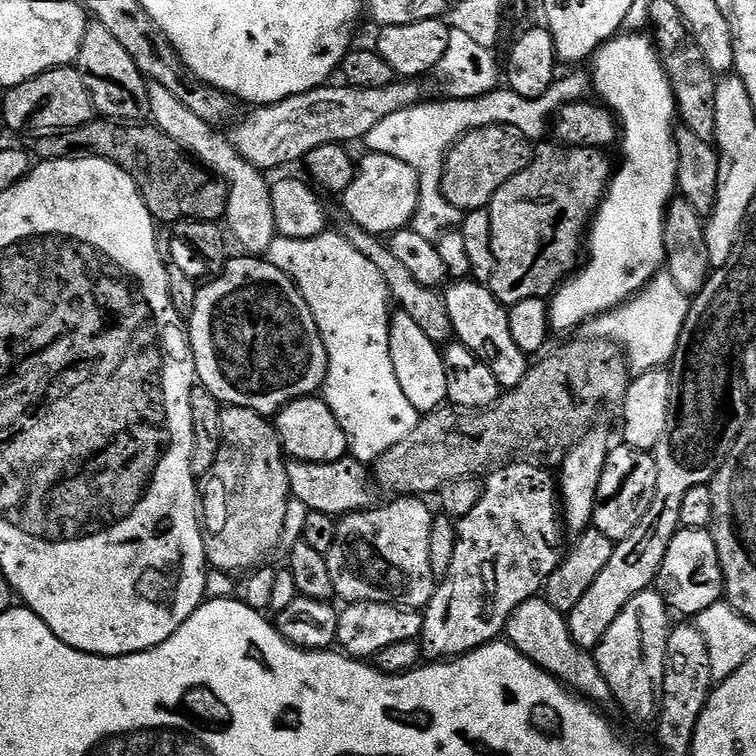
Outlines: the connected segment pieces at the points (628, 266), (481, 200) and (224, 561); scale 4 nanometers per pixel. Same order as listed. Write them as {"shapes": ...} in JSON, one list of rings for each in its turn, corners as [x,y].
{"shapes":[[[[617,34],[600,45],[600,49],[590,60],[591,87],[597,92],[595,95],[616,116],[619,131],[622,133],[618,140],[618,148],[624,151],[624,161],[621,162],[620,168],[618,164],[615,169],[608,191],[604,193],[604,201],[592,217],[590,231],[586,236],[586,259],[551,297],[548,319],[553,333],[568,332],[576,327],[579,329],[601,312],[619,308],[637,292],[642,291],[666,264],[664,219],[668,216],[669,204],[678,192],[678,146],[674,135],[674,129],[678,124],[676,99],[672,93],[668,71],[660,61],[655,43],[644,34],[624,35]]],[[[487,124],[484,128],[476,128],[473,132],[461,136],[448,150],[444,163],[442,178],[442,194],[450,206],[460,213],[473,212],[479,208],[487,208],[492,203],[494,194],[514,178],[531,162],[534,155],[533,145],[528,145],[529,137],[516,128],[506,124]]],[[[225,407],[222,414],[220,453],[202,480],[202,531],[209,565],[215,571],[217,568],[220,572],[247,573],[261,562],[267,561],[264,559],[275,548],[277,550],[281,547],[289,499],[288,465],[275,427],[249,408]]]]}

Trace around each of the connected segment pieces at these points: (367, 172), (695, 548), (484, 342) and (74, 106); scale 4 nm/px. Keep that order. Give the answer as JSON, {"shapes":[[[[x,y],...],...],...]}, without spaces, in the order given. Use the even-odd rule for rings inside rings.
{"shapes":[[[[381,152],[367,153],[358,162],[355,178],[342,194],[347,219],[375,236],[385,237],[407,227],[420,205],[417,172],[406,162]]],[[[681,527],[674,534],[670,546],[666,550],[666,558],[662,558],[662,566],[658,577],[658,591],[668,603],[673,613],[681,612],[681,617],[695,618],[702,610],[721,603],[724,595],[724,575],[718,558],[718,546],[714,546],[714,538],[708,528],[685,528]]],[[[471,278],[449,283],[443,289],[442,295],[446,310],[450,310],[455,339],[465,344],[483,364],[490,366],[490,374],[498,378],[501,389],[516,388],[522,378],[526,378],[530,356],[529,353],[518,350],[517,344],[514,343],[514,337],[510,334],[508,308],[500,303],[488,284],[480,284]]],[[[75,67],[51,68],[18,86],[7,89],[4,96],[4,124],[12,132],[47,134],[65,128],[77,128],[94,119],[92,99],[76,73]]]]}

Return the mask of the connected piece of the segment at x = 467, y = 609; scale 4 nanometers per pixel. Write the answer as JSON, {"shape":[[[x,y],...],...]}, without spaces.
{"shape":[[[513,462],[488,473],[478,506],[474,506],[474,510],[470,510],[470,514],[463,516],[456,525],[450,574],[439,581],[431,602],[422,612],[422,652],[429,661],[443,662],[467,656],[475,648],[499,641],[505,635],[510,614],[514,614],[522,602],[543,593],[545,582],[550,574],[554,574],[566,551],[566,525],[562,519],[558,480],[548,472],[551,471],[547,467],[536,462]]]}

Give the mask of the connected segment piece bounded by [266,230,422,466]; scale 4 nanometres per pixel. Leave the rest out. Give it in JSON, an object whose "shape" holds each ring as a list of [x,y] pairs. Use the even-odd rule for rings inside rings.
{"shape":[[[325,230],[320,236],[306,238],[305,240],[276,235],[270,242],[266,258],[274,266],[278,266],[278,270],[282,270],[282,274],[286,274],[295,282],[296,289],[302,294],[306,306],[310,306],[310,314],[314,314],[314,322],[318,326],[320,337],[326,346],[326,354],[328,355],[328,373],[324,379],[322,399],[330,406],[334,418],[338,418],[342,430],[348,435],[348,450],[351,459],[359,460],[365,466],[371,465],[382,454],[386,454],[386,450],[390,450],[392,446],[398,446],[398,442],[410,438],[410,434],[418,426],[420,419],[422,419],[420,411],[414,406],[410,406],[410,401],[406,399],[406,394],[402,394],[402,386],[398,386],[398,378],[394,374],[394,362],[390,362],[390,322],[392,321],[394,308],[390,303],[386,282],[382,278],[382,274],[378,274],[378,266],[374,266],[374,262],[370,262],[370,258],[358,254],[358,250],[354,250],[351,242],[339,231],[332,232],[332,230]]]}

